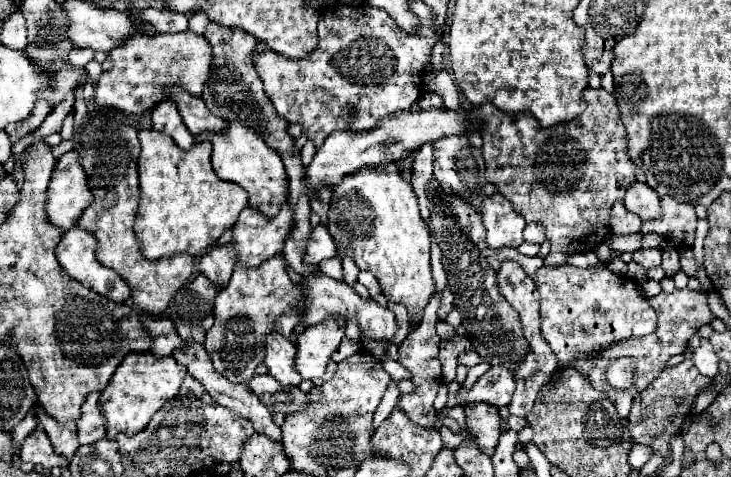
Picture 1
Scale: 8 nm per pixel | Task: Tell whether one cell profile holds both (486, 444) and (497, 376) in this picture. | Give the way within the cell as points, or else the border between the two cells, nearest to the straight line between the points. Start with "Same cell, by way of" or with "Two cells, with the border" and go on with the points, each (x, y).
Two cells, with the border (463, 405), (466, 405), (467, 403), (486, 402), (498, 408)

